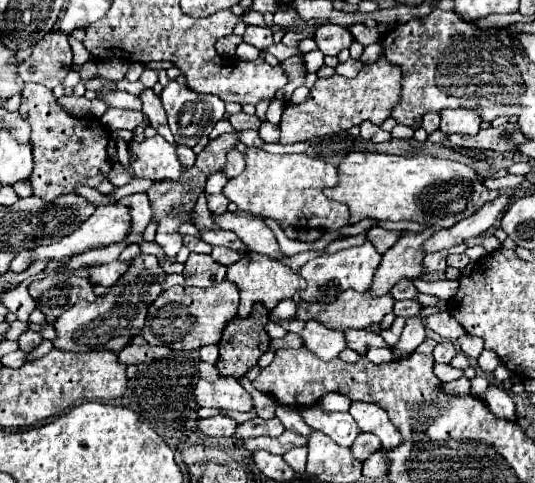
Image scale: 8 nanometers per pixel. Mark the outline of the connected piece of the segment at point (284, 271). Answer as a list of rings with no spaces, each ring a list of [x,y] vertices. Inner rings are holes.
[[[251,250],[243,252],[241,254],[241,260],[237,264],[229,266],[225,280],[233,282],[239,288],[239,292],[241,292],[239,316],[249,316],[253,302],[261,302],[267,310],[273,310],[281,300],[293,298],[295,292],[299,292],[301,288],[305,288],[303,278],[297,272],[293,272],[289,266],[285,266],[285,264],[281,264],[281,262],[269,258],[269,256],[255,254]]]

